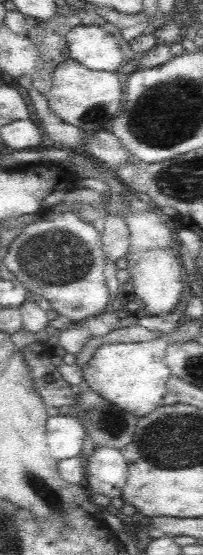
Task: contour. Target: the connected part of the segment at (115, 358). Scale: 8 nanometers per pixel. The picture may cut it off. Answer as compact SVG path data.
M159 335L151 341L140 341L140 343L105 343L82 367L84 382L92 392L98 393L116 407L139 418L144 417L152 413L162 403L164 395L168 394L166 383L171 373L170 368L164 363L164 353L168 345L168 335Z

